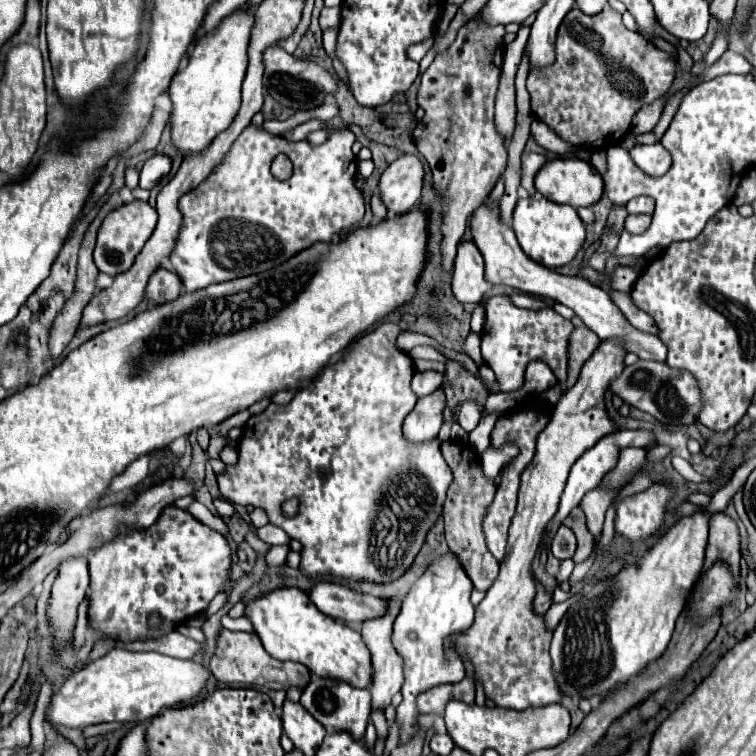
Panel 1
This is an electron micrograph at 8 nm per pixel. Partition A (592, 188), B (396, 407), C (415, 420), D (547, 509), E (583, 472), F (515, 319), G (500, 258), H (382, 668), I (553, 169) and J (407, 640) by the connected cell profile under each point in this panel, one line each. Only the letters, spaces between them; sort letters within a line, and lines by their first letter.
A I
B
C
D
E
F
G
H
J

